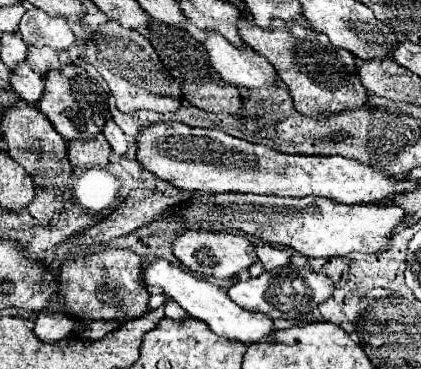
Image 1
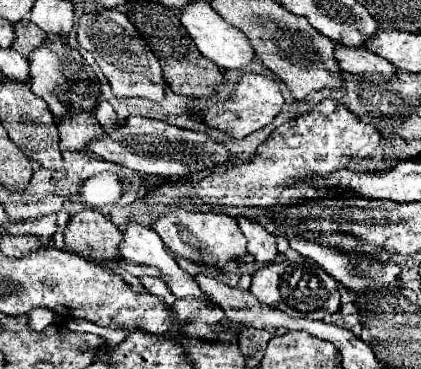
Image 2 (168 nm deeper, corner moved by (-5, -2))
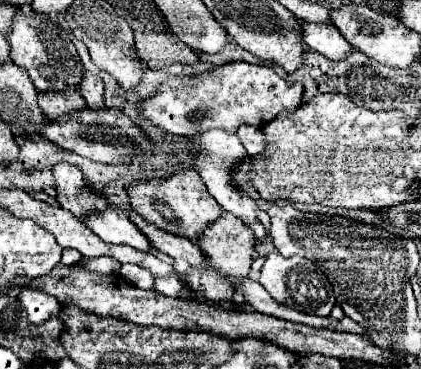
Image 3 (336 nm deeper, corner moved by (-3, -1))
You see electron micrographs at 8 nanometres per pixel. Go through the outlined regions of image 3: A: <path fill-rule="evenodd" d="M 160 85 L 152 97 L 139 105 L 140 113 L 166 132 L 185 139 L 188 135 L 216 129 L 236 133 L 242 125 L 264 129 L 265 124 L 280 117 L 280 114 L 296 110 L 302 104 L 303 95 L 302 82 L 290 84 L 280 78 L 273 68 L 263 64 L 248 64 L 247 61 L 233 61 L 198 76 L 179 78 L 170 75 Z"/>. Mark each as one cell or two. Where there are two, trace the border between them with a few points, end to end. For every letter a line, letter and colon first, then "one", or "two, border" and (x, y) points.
A: one

